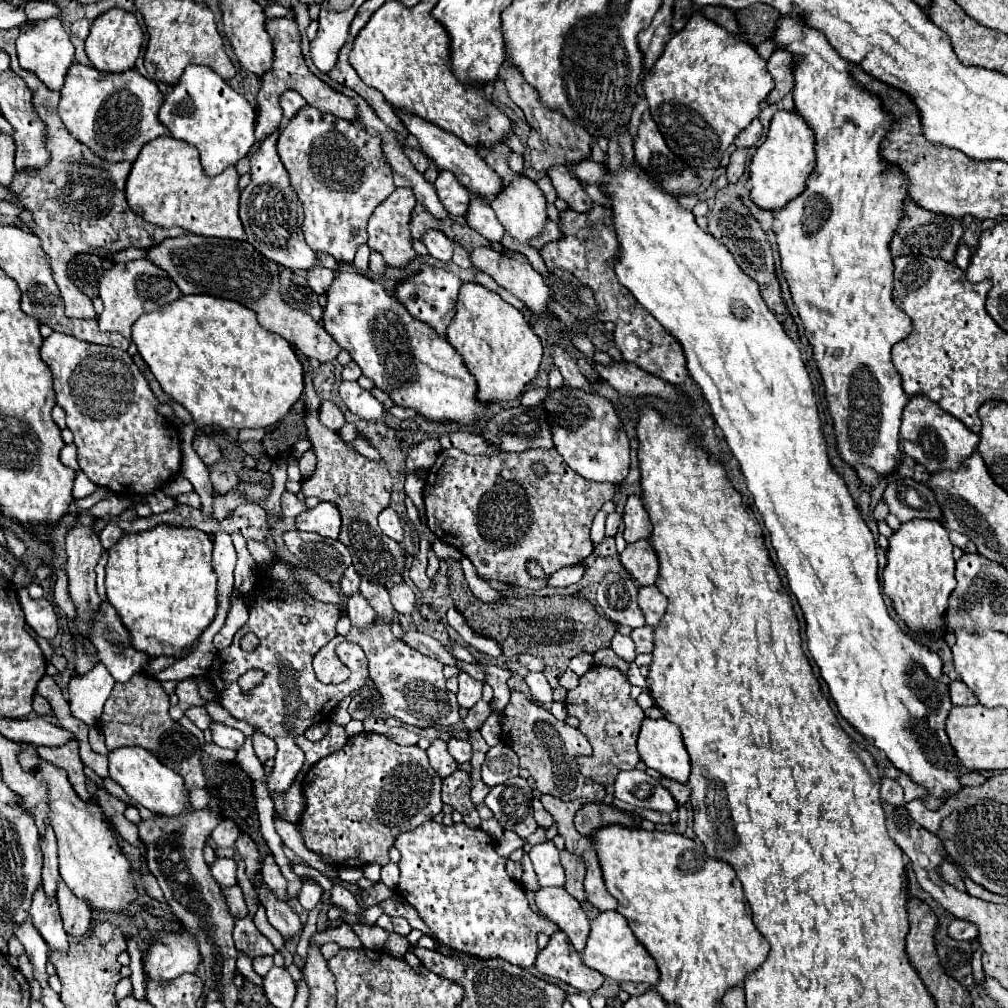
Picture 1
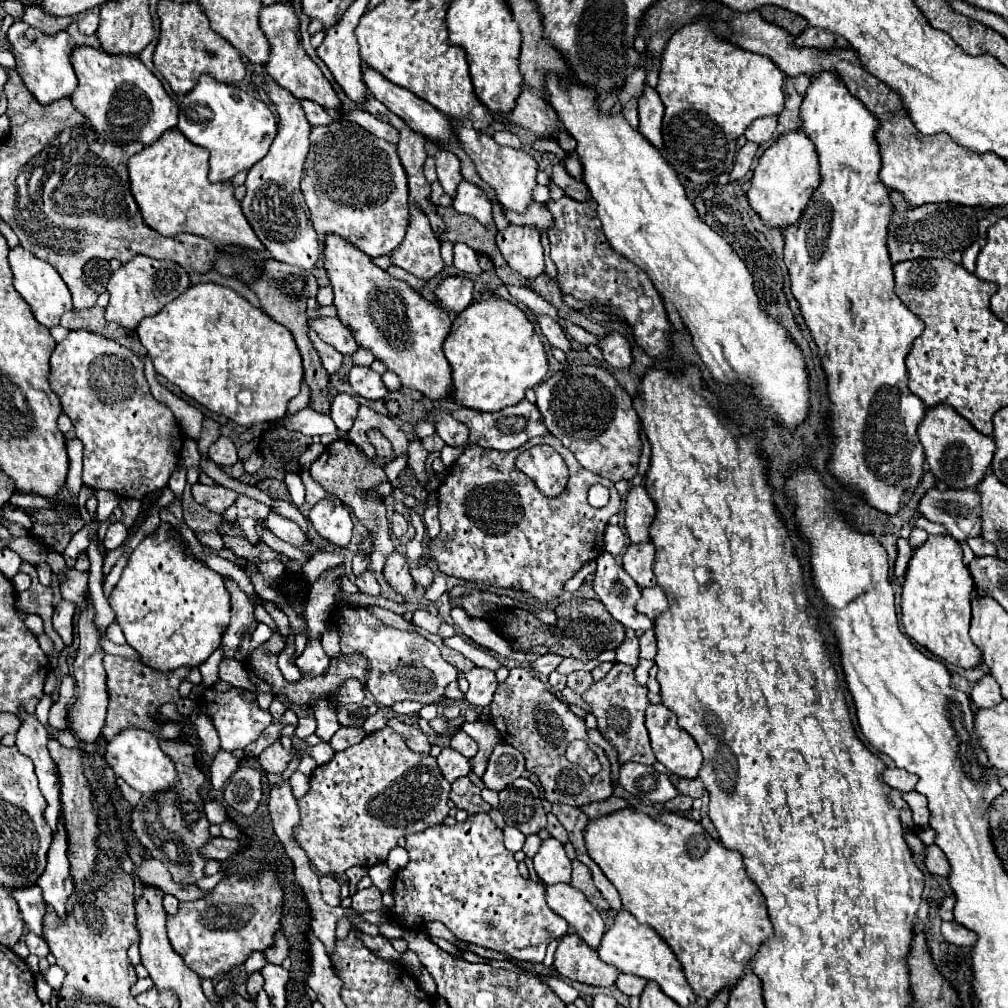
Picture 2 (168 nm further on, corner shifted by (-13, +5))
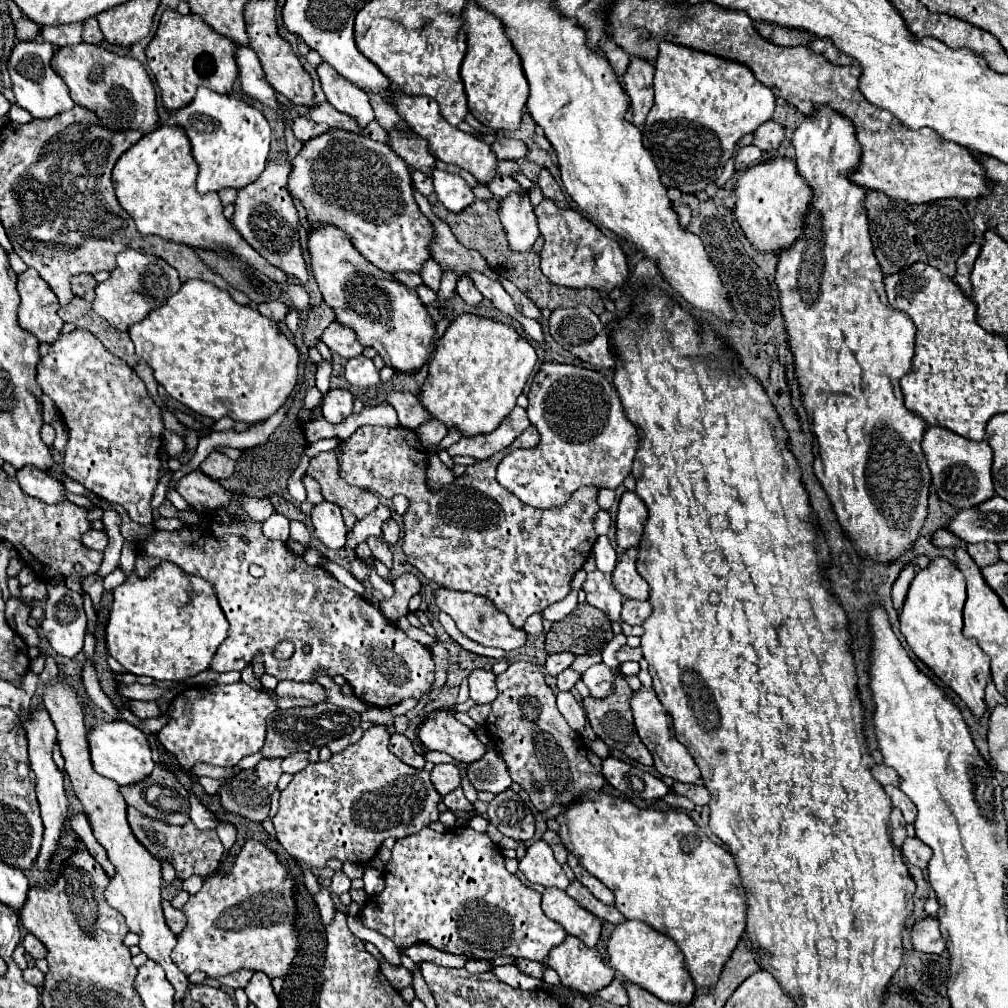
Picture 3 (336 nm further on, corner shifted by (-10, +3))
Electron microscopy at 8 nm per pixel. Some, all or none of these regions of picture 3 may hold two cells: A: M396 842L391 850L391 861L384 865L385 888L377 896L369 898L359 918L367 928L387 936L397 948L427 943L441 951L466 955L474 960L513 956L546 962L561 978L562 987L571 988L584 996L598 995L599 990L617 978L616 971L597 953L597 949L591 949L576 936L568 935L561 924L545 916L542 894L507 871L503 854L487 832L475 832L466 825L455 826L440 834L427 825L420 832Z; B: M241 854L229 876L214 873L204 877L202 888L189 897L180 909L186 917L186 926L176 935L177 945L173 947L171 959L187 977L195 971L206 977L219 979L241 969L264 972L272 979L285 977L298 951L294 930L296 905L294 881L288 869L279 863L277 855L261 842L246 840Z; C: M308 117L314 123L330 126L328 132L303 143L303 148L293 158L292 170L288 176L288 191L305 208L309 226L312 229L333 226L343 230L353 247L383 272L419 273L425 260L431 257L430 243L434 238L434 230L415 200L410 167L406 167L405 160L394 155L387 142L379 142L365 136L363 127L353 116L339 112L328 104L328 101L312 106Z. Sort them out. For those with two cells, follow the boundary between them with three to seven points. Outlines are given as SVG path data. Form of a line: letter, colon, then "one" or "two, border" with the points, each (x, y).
A: two, border (568, 935), (548, 953), (544, 959), (545, 961)
B: one
C: two, border (330, 128), (337, 127), (362, 133)

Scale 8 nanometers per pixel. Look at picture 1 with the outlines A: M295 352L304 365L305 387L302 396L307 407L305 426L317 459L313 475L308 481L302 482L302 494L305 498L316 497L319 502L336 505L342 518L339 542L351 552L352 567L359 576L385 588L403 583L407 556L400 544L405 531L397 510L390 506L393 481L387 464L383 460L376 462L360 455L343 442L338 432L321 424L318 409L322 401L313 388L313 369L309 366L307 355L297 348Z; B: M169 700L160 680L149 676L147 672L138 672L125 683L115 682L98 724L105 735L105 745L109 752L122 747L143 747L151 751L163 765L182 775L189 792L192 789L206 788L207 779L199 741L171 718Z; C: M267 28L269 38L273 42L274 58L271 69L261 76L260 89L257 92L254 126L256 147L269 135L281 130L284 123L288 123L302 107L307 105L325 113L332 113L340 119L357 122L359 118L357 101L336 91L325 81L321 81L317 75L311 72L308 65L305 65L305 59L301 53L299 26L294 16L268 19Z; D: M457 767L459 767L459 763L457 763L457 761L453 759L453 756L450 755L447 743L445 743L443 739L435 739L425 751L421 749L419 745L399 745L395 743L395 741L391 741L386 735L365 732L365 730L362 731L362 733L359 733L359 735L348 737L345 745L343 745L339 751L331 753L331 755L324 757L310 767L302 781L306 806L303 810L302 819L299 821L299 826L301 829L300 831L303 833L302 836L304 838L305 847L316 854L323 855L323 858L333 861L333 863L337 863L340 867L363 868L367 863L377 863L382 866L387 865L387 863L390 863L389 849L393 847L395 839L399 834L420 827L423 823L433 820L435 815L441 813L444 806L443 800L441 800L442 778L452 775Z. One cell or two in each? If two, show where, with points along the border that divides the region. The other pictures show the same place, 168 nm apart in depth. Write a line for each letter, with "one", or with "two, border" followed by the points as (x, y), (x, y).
A: two, border (389, 506), (377, 516), (377, 523), (388, 536), (399, 544)
B: one
C: two, border (308, 104), (295, 90), (285, 90), (278, 97), (284, 122)
D: two, border (426, 751), (430, 766), (441, 778)

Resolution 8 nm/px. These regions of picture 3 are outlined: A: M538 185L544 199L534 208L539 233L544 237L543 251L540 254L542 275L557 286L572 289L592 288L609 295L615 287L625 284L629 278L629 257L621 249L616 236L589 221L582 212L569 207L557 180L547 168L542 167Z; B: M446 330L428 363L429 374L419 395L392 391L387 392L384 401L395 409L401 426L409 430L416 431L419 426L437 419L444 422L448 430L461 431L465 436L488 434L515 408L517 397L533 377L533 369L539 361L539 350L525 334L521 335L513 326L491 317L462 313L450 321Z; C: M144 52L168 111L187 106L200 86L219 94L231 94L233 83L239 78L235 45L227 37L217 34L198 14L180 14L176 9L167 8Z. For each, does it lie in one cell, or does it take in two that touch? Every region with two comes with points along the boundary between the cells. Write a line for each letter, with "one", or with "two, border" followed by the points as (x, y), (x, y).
A: two, border (544, 198), (549, 197), (560, 207), (568, 207)
B: two, border (418, 395), (421, 405), (433, 418)
C: one

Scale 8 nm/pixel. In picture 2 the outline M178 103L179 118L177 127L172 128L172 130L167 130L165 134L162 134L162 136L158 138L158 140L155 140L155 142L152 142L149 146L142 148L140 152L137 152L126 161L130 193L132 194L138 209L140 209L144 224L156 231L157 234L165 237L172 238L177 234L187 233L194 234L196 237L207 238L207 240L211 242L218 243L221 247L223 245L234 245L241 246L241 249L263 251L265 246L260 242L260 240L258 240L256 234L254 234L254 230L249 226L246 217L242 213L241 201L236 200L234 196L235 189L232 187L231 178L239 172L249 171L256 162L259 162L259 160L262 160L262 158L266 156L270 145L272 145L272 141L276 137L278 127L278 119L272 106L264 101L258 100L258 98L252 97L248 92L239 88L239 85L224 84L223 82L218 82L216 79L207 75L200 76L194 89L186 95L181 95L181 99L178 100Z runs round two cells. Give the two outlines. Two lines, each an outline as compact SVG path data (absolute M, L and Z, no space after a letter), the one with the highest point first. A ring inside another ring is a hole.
M200 76L194 89L181 95L177 127L192 142L209 152L210 183L231 181L236 174L249 171L262 160L276 137L278 119L270 104L239 88Z
M178 127L167 130L158 140L142 148L126 161L129 176L130 193L134 198L144 224L157 234L172 238L177 234L194 234L196 237L207 238L219 246L234 245L241 249L263 251L265 246L258 240L254 230L249 226L241 210L241 201L234 196L234 187L231 181L210 183L209 152L208 150L192 144Z

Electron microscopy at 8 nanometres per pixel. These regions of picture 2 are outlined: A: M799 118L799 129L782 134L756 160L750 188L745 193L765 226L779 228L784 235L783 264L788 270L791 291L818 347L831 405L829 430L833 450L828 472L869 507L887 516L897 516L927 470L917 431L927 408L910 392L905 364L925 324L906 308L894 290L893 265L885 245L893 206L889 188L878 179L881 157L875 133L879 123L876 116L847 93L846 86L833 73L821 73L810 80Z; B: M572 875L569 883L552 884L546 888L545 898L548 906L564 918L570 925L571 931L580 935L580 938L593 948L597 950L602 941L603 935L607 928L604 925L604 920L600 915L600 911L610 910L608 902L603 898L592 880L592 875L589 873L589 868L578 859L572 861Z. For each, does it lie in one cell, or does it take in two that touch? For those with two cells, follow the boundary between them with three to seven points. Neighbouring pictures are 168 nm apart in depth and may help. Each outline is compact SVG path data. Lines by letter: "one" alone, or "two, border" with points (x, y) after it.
A: two, border (799, 129), (811, 141), (815, 150), (819, 182), (801, 211), (801, 216), (781, 229)
B: two, border (568, 883), (575, 887), (599, 911)

